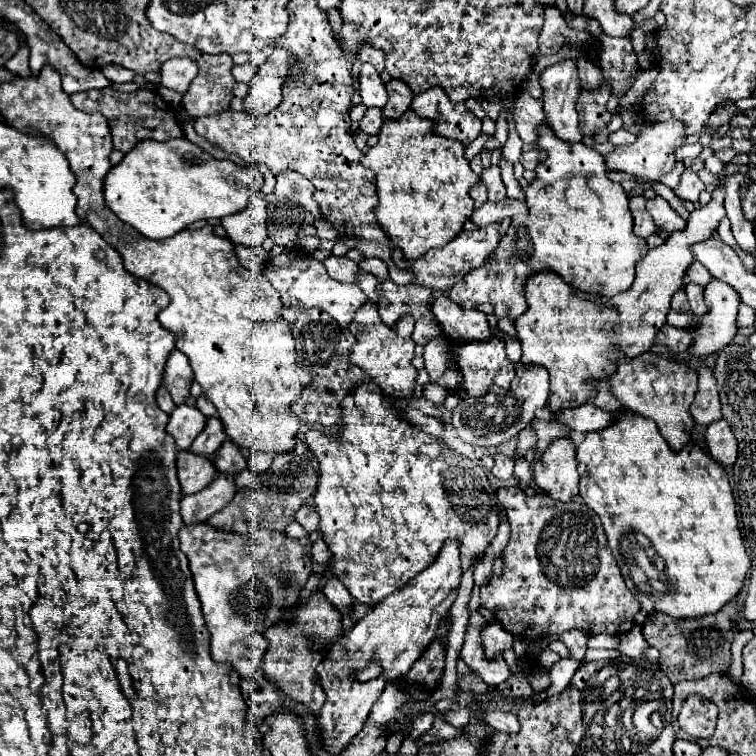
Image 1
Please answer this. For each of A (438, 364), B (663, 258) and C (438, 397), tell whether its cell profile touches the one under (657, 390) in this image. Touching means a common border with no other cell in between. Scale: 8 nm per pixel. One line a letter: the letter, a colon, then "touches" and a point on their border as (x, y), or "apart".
A: apart
B: touches (625, 358)
C: apart

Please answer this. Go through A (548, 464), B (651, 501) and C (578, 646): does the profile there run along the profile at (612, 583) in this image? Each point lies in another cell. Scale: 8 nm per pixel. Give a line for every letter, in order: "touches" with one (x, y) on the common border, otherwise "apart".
A: touches (554, 499)
B: touches (613, 554)
C: touches (575, 628)

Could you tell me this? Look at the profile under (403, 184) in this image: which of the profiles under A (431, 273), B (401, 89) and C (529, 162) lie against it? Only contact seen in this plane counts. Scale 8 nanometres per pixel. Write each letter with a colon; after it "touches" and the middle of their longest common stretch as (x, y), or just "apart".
A: touches (427, 250)
B: touches (396, 117)
C: apart

